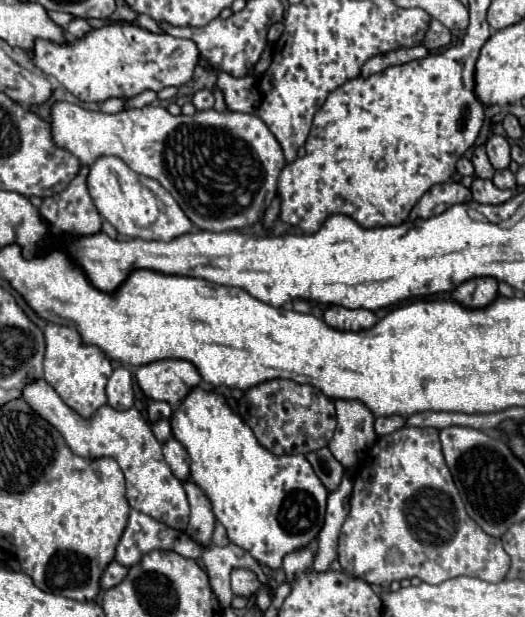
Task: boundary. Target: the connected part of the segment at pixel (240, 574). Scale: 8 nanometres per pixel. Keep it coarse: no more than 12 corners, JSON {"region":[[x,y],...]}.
{"region":[[251,570],[231,572],[235,594],[249,598],[261,582]]}

